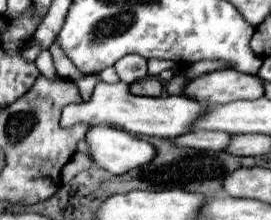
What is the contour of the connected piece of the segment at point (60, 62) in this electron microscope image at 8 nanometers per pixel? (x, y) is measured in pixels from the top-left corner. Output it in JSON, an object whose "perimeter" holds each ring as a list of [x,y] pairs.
{"perimeter":[[[56,41],[50,45],[50,49],[48,49],[48,51],[50,51],[50,53],[52,53],[52,57],[54,57],[56,73],[58,73],[62,79],[78,81],[78,79],[82,79],[82,77],[84,77],[84,73],[80,73],[80,71],[74,67],[74,63],[64,55],[64,51],[58,47],[58,43],[56,43]]]}

